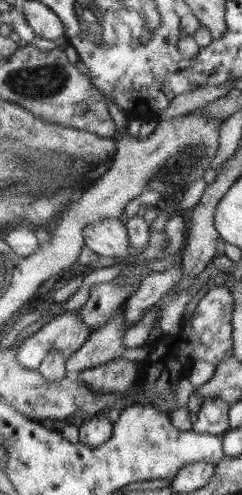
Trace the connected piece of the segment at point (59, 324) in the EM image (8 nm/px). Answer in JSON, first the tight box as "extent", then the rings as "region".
{"extent":[17,310,90,371],"region":[[[77,310],[59,314],[19,345],[17,362],[23,368],[36,371],[51,351],[59,351],[69,359],[83,347],[90,335],[90,327],[82,322]]]}

